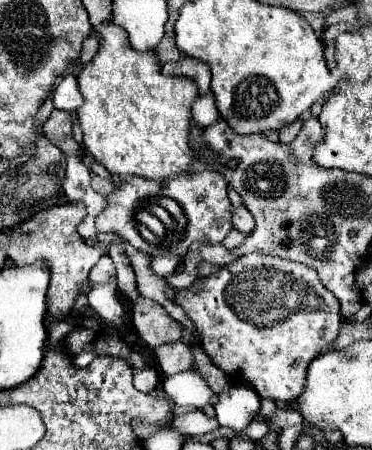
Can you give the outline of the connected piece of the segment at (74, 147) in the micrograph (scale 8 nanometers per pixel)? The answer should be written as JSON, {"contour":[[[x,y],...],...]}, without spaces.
{"contour":[[[53,110],[51,116],[49,116],[49,120],[43,126],[43,132],[63,152],[75,152],[75,154],[79,154],[79,144],[71,136],[71,116],[69,116],[69,112]]]}

